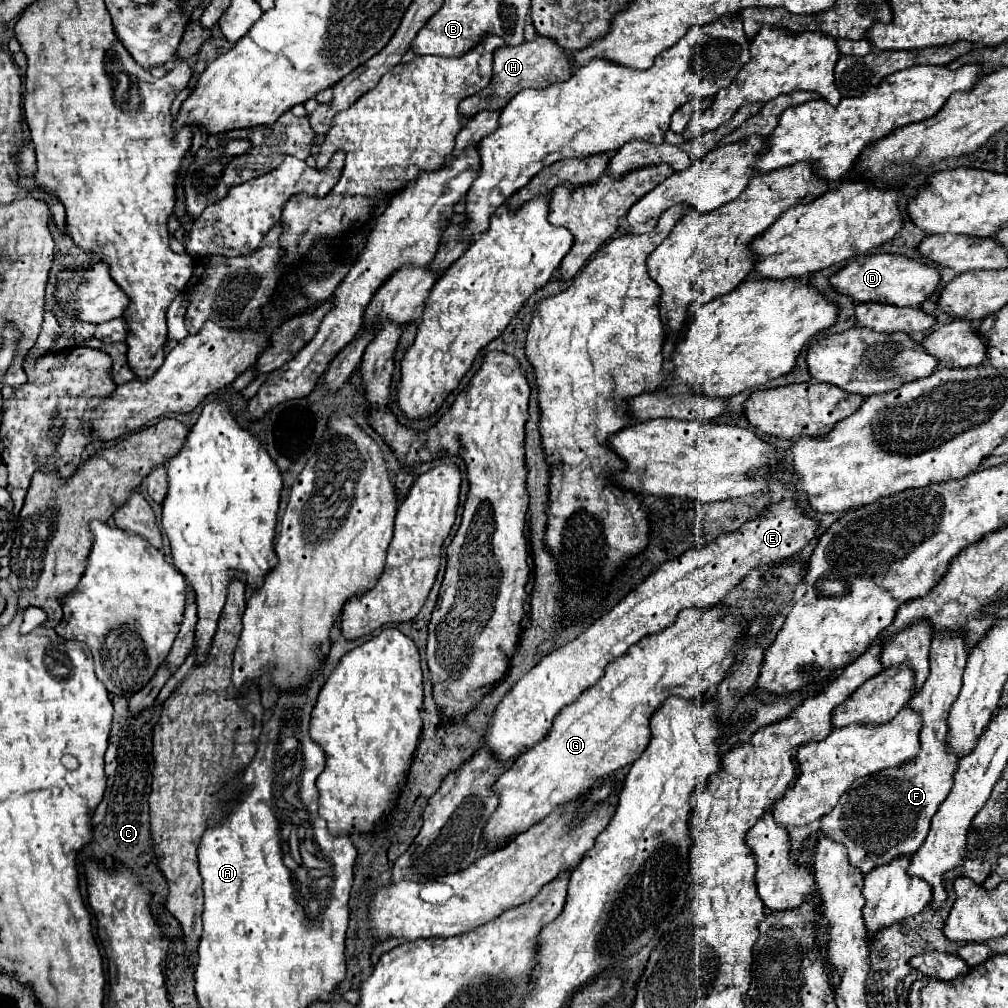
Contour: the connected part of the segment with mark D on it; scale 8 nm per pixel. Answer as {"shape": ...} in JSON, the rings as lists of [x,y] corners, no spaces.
{"shape":[[[861,255],[851,259],[843,269],[829,277],[831,287],[853,299],[855,303],[879,301],[895,307],[919,307],[939,285],[939,273],[933,267],[917,263],[901,255]]]}

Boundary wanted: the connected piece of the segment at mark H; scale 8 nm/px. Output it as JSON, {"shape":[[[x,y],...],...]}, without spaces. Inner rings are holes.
{"shape":[[[535,35],[533,41],[523,41],[515,47],[499,47],[493,53],[493,77],[489,85],[477,95],[467,97],[461,103],[461,113],[473,117],[483,109],[503,109],[515,93],[525,87],[547,87],[549,83],[569,79],[573,73],[571,53],[557,45],[555,39],[545,35]]]}

